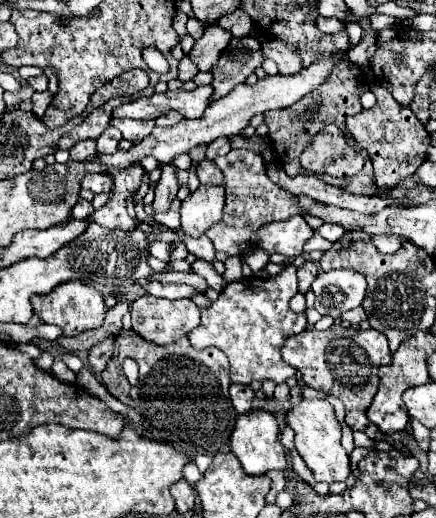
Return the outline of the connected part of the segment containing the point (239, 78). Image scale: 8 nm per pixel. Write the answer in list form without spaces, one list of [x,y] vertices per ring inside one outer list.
[[[249,34],[245,38],[233,38],[229,48],[221,54],[219,62],[213,66],[213,100],[227,96],[237,84],[245,82],[249,74],[263,64],[263,52],[259,40]]]

